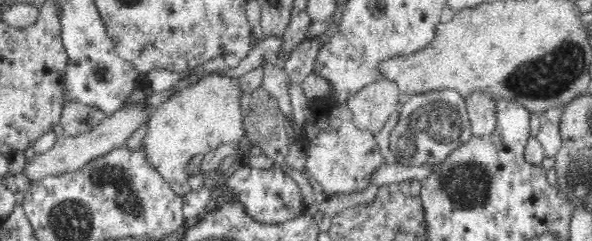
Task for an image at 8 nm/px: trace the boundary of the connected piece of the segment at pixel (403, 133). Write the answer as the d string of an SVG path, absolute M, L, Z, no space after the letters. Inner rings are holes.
M429 89L420 93L407 93L400 113L396 113L396 125L391 129L390 150L396 161L407 165L428 161L444 161L449 153L467 142L472 133L468 108L464 96L456 89Z

